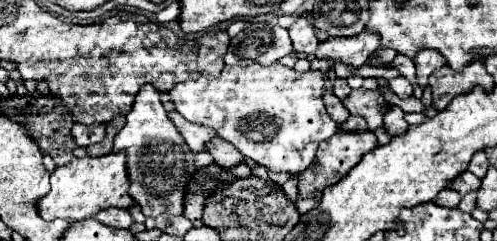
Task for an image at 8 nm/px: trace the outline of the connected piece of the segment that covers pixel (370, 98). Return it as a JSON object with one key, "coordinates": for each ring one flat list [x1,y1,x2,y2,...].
{"coordinates":[[353,89,348,99,344,99,344,107,352,115,362,115,368,121,370,129,384,127,384,113,388,111,388,103,382,101,379,89]]}

